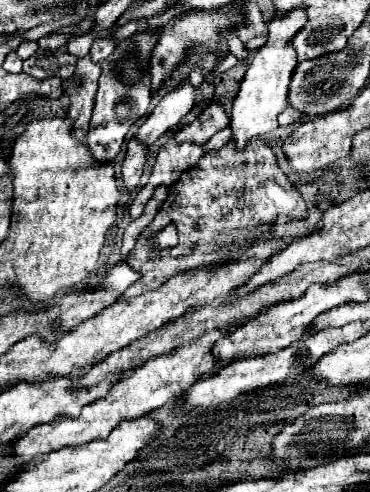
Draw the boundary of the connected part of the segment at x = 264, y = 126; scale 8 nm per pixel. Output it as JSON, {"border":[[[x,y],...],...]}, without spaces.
{"border":[[[304,8],[290,10],[288,14],[272,14],[268,24],[268,42],[254,54],[232,106],[230,128],[232,140],[236,142],[238,148],[244,148],[248,140],[264,136],[278,128],[278,114],[288,106],[288,82],[292,80],[292,70],[296,70],[298,66],[298,58],[290,42],[304,28],[304,22],[306,22]]]}

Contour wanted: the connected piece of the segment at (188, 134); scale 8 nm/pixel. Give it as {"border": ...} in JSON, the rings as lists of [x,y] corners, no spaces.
{"border":[[[212,104],[212,106],[208,106],[208,108],[202,112],[200,120],[196,120],[194,124],[182,128],[182,130],[174,136],[174,140],[176,140],[176,142],[190,140],[190,142],[196,142],[196,144],[204,144],[204,142],[208,142],[218,130],[222,130],[222,128],[226,128],[226,126],[228,126],[228,116],[226,116],[224,108],[222,108],[220,104]]]}

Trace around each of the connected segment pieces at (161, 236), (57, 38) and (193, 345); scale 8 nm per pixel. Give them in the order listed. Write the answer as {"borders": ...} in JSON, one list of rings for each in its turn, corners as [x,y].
{"borders":[[[[168,224],[166,228],[162,228],[156,236],[154,236],[154,242],[156,242],[156,248],[162,250],[162,248],[172,248],[178,244],[178,234],[176,234],[176,226],[174,224]]],[[[50,34],[50,36],[46,36],[46,38],[42,38],[38,44],[40,46],[46,46],[46,48],[50,48],[50,50],[56,50],[56,48],[60,48],[62,44],[64,44],[64,40],[68,40],[68,36],[62,36],[62,34]]],[[[236,322],[236,324],[230,324],[226,328],[208,330],[202,338],[198,338],[194,342],[186,342],[180,348],[168,352],[168,354],[150,358],[148,362],[138,366],[128,378],[124,378],[120,384],[116,384],[104,398],[84,406],[82,414],[76,416],[76,418],[62,418],[62,420],[56,422],[56,426],[54,424],[40,424],[40,426],[28,430],[14,444],[16,460],[28,464],[30,460],[38,458],[40,454],[48,454],[48,452],[60,450],[64,446],[82,446],[82,444],[88,444],[96,438],[102,440],[114,430],[114,426],[118,422],[136,420],[136,418],[142,418],[142,416],[146,416],[148,412],[152,412],[156,408],[162,408],[168,400],[172,400],[180,392],[188,390],[196,380],[206,376],[216,366],[218,358],[212,354],[212,348],[216,346],[216,342],[220,338],[228,336],[230,332],[240,328],[242,324],[244,322]]]]}

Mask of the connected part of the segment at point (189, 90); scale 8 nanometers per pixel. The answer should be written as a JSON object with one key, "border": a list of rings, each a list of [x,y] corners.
{"border":[[[182,82],[172,92],[168,92],[146,118],[146,122],[138,130],[138,140],[144,144],[154,144],[168,128],[180,122],[194,106],[198,98],[198,86],[190,82]]]}

